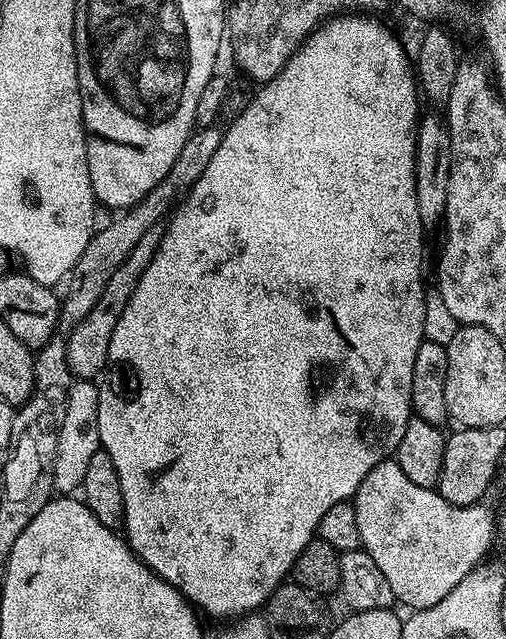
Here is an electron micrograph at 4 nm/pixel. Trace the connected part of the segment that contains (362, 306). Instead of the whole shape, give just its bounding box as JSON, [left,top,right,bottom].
[98,16,427,620]

